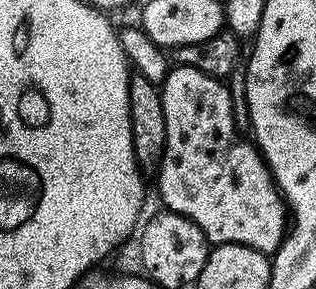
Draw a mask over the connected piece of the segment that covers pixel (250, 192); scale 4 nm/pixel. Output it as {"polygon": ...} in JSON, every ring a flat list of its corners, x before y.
{"polygon":[[171,67,161,86,161,107,165,107,165,155,159,164,159,197,166,208,185,215,207,237,212,246,237,243,273,255,289,232,289,209,275,183,263,155,250,140,239,138,235,126,235,105,231,93,218,77,205,75,193,67]]}

